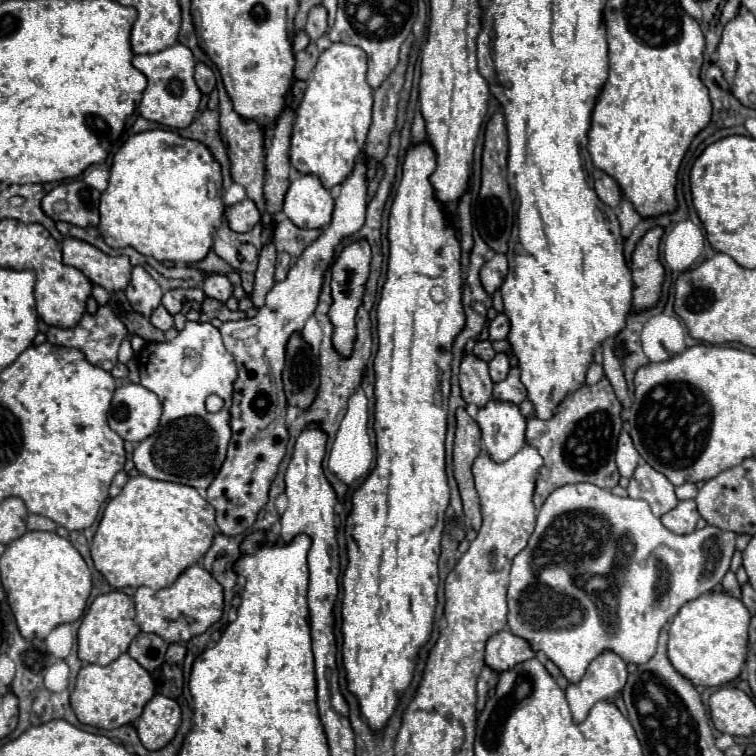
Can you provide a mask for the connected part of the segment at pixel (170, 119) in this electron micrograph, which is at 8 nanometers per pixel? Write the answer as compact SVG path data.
M174 44L156 54L140 54L140 56L136 54L132 64L148 78L148 88L144 90L142 102L138 106L140 114L146 120L158 122L174 130L186 128L194 120L194 114L202 98L202 92L198 90L194 82L194 64L196 62L194 62L190 48L184 44Z

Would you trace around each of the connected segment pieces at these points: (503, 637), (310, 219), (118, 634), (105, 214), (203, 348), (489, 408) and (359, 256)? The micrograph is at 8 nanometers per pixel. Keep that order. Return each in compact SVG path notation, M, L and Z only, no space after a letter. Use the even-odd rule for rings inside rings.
M508 628L496 632L486 644L486 664L496 672L514 668L518 662L524 662L530 658L534 658L534 650L530 642L516 636Z
M314 174L290 182L282 212L298 228L324 228L332 220L334 200Z
M124 592L100 594L90 604L90 608L78 628L78 658L84 662L90 662L90 664L106 666L128 650L132 638L138 632L140 632L140 628L134 622L134 600Z
M162 128L132 134L114 154L110 182L108 188L102 192L98 207L98 230L110 248L130 246L144 256L156 258L158 262L200 262L210 252L216 222L223 218L224 204L218 196L218 186L222 189L222 183L220 164L214 160L214 156L202 142L182 138L178 132Z
M188 320L174 340L144 348L138 356L138 368L140 384L158 394L164 412L156 432L142 440L132 454L136 470L156 480L208 488L224 462L226 446L232 436L228 428L228 408L232 404L232 386L238 376L238 368L222 342L220 330L210 322ZM210 394L220 394L224 400L222 410L216 414L210 414L204 406Z
M492 398L478 410L476 422L482 430L484 448L492 460L504 462L524 446L526 418L522 416L518 404Z
M356 240L348 246L344 246L344 250L338 254L338 258L334 260L334 264L330 266L330 290L332 290L332 304L328 310L328 316L334 324L334 332L332 332L332 346L334 350L342 356L342 358L350 358L352 350L354 350L354 342L356 342L356 314L358 308L362 306L362 298L364 298L364 288L370 276L370 260L372 260L372 250L368 240Z

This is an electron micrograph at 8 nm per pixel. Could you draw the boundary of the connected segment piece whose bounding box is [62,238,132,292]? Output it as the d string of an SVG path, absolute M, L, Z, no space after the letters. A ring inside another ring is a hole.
M66 238L62 242L62 262L78 268L92 284L108 292L124 290L130 282L132 264L128 256L108 256L84 240Z

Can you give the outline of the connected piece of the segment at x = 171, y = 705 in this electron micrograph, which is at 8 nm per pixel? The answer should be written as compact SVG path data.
M156 694L136 722L138 736L148 750L164 748L180 726L180 706L176 700Z

